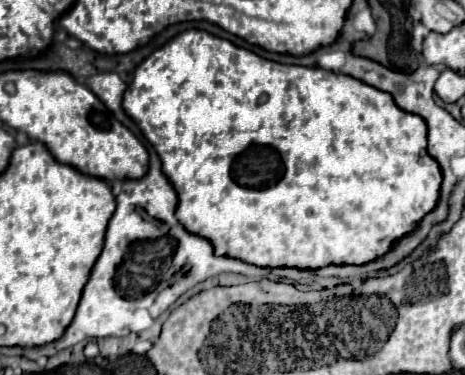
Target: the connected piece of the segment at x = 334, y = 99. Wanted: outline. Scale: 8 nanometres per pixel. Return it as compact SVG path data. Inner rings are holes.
M185 31L171 39L161 49L153 51L135 71L133 83L123 97L123 109L139 125L143 135L155 147L161 157L163 173L173 183L179 205L179 223L195 235L209 239L219 255L241 259L257 267L293 267L293 269L321 269L327 265L365 265L393 249L411 229L419 227L419 221L439 203L439 189L443 173L439 163L427 153L427 125L419 115L399 109L393 97L367 83L361 83L349 75L317 67L281 65L263 59L247 49L233 45L227 39L209 35L207 31Z

